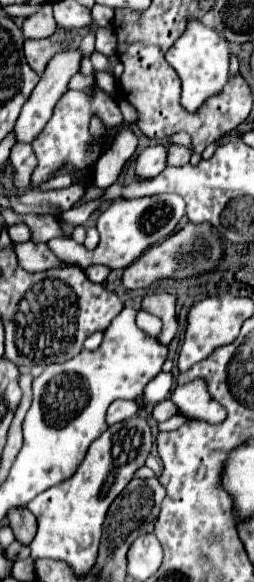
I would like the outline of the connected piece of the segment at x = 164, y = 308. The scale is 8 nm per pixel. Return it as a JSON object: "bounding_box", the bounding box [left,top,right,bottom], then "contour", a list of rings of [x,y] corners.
{"bounding_box":[143,294,177,344],"contour":[[[151,294],[143,298],[143,310],[161,318],[163,328],[157,334],[159,344],[169,344],[177,332],[177,316],[175,316],[175,302],[177,298],[171,294]]]}

